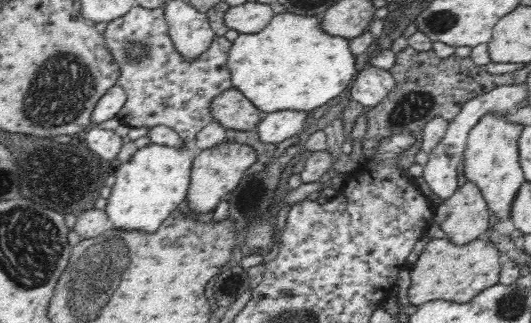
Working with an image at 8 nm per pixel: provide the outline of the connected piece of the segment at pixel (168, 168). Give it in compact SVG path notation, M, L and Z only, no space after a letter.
M152 144L134 151L127 163L116 163L111 169L115 173L115 183L104 208L111 227L128 233L155 233L160 229L163 221L185 200L192 162L186 146L171 148Z

